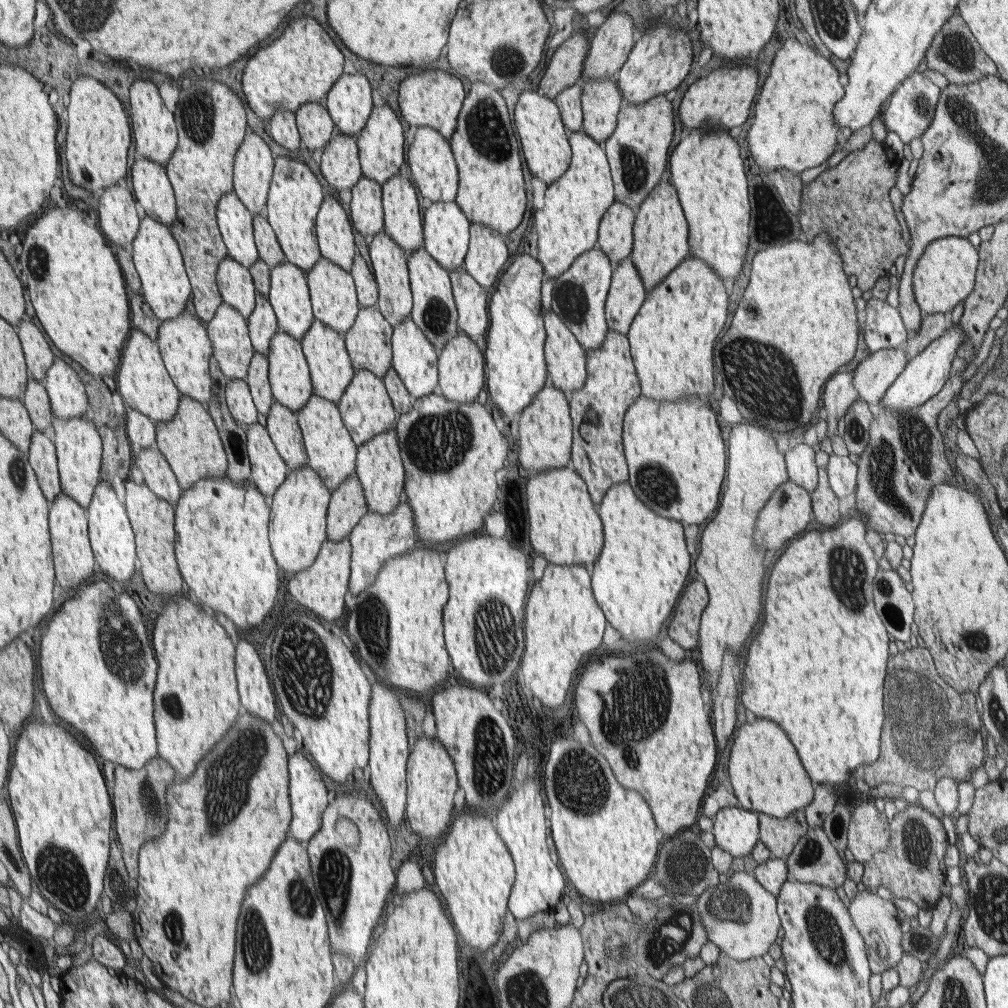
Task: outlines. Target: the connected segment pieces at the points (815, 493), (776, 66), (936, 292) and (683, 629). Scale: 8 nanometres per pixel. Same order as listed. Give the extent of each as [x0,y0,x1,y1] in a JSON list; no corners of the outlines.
[[811,468,841,527],[748,38,844,175],[913,236,979,316],[668,580,708,651]]

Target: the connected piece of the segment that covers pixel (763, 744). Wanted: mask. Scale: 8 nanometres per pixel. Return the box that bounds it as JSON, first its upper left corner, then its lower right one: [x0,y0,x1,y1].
[729,718,816,819]

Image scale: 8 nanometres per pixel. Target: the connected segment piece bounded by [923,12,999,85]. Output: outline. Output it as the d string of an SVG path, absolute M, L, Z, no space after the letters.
M955 12L936 33L925 54L923 68L937 70L948 82L957 85L976 82L988 75L998 75L996 63L982 50L966 21Z

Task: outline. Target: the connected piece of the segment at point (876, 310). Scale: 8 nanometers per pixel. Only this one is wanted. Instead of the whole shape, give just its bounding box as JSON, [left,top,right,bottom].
[864,297,908,354]

